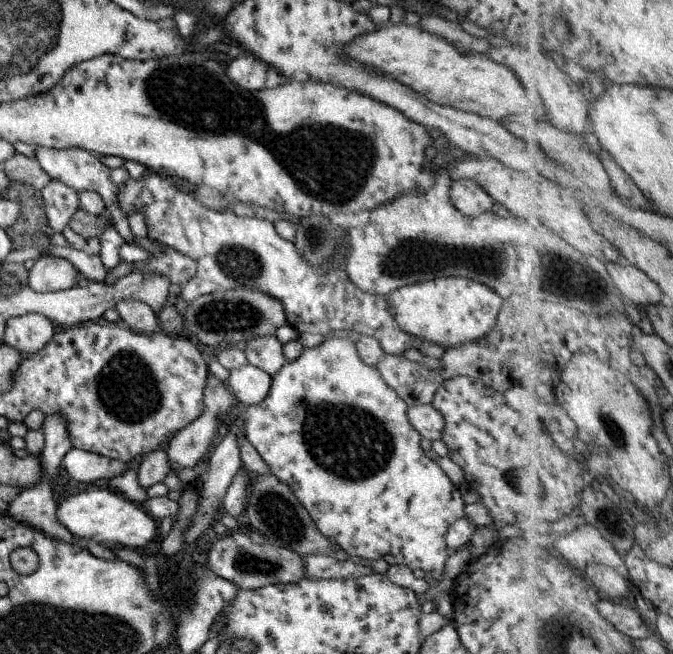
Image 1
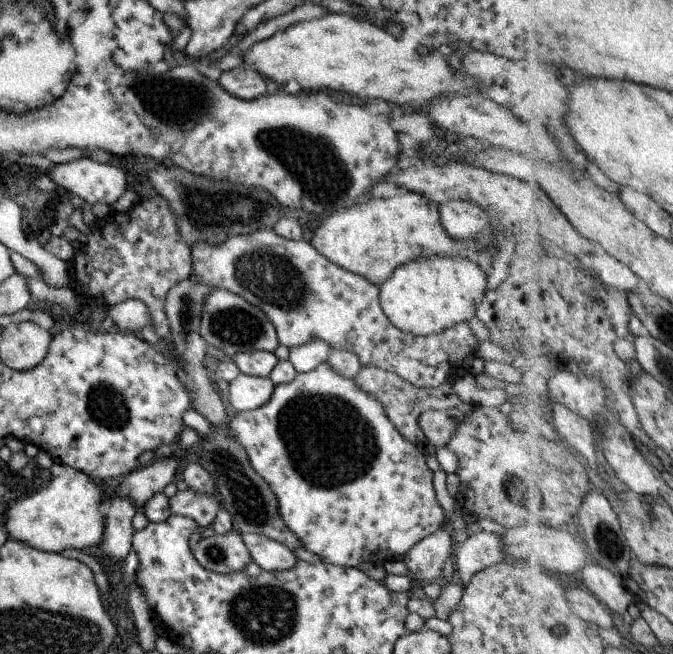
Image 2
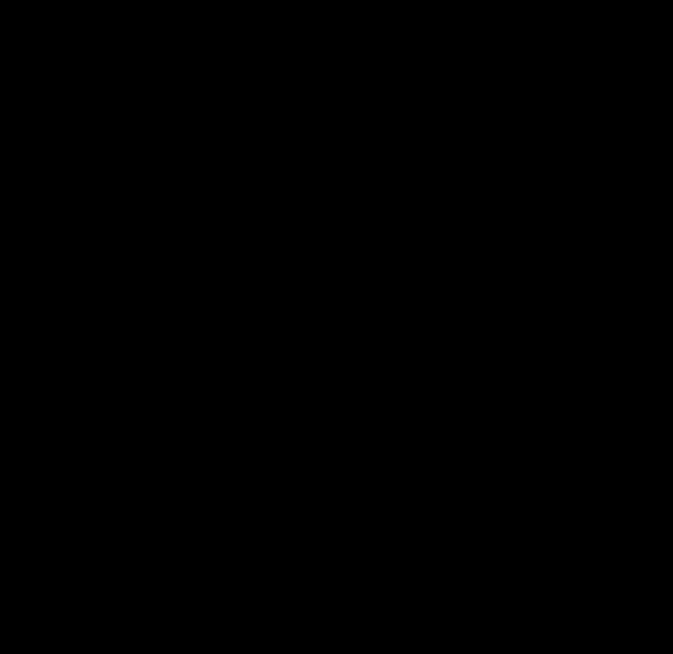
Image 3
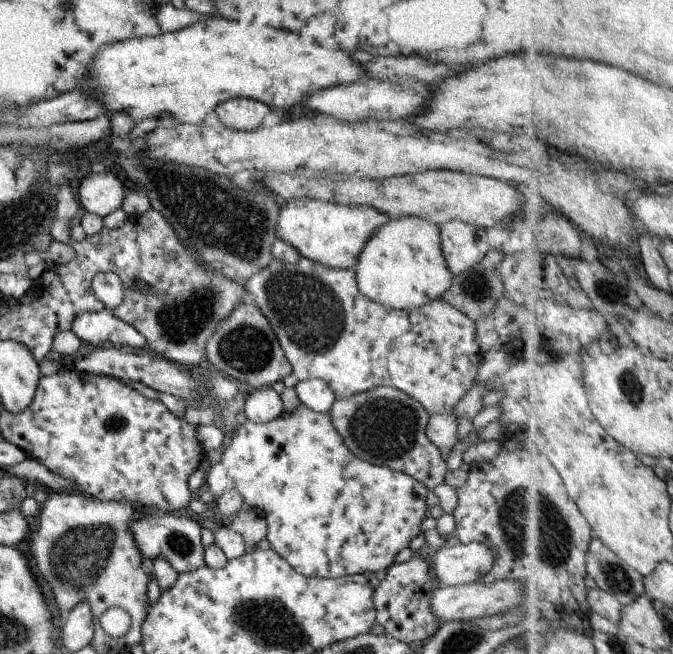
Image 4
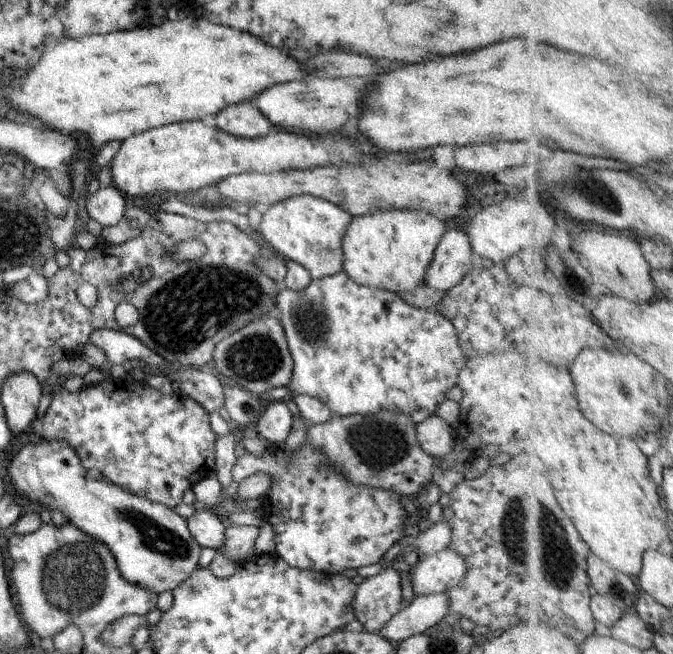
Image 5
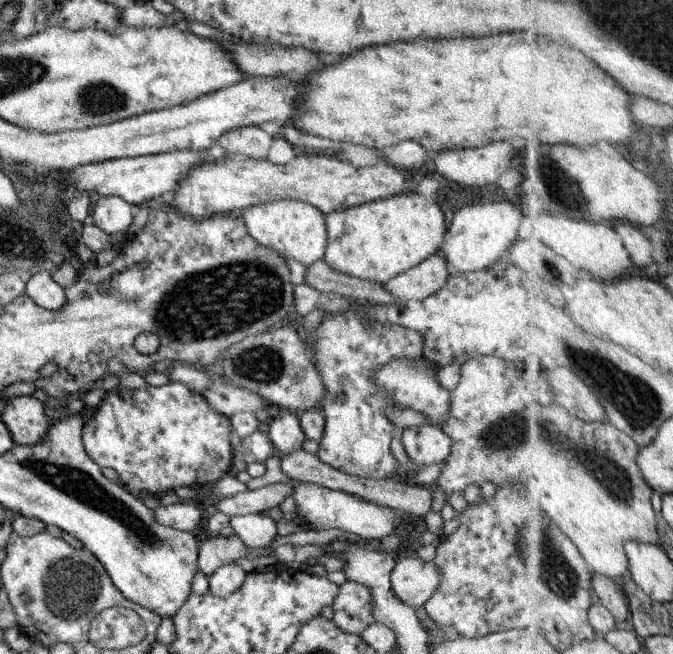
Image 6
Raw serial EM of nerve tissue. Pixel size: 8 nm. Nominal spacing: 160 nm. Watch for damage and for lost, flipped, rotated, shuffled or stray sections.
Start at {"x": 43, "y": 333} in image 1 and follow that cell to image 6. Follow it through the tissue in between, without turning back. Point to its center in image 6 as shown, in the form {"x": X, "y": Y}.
{"x": 24, "y": 419}

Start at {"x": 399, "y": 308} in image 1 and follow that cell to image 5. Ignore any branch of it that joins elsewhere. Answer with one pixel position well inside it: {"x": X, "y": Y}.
{"x": 390, "y": 250}

